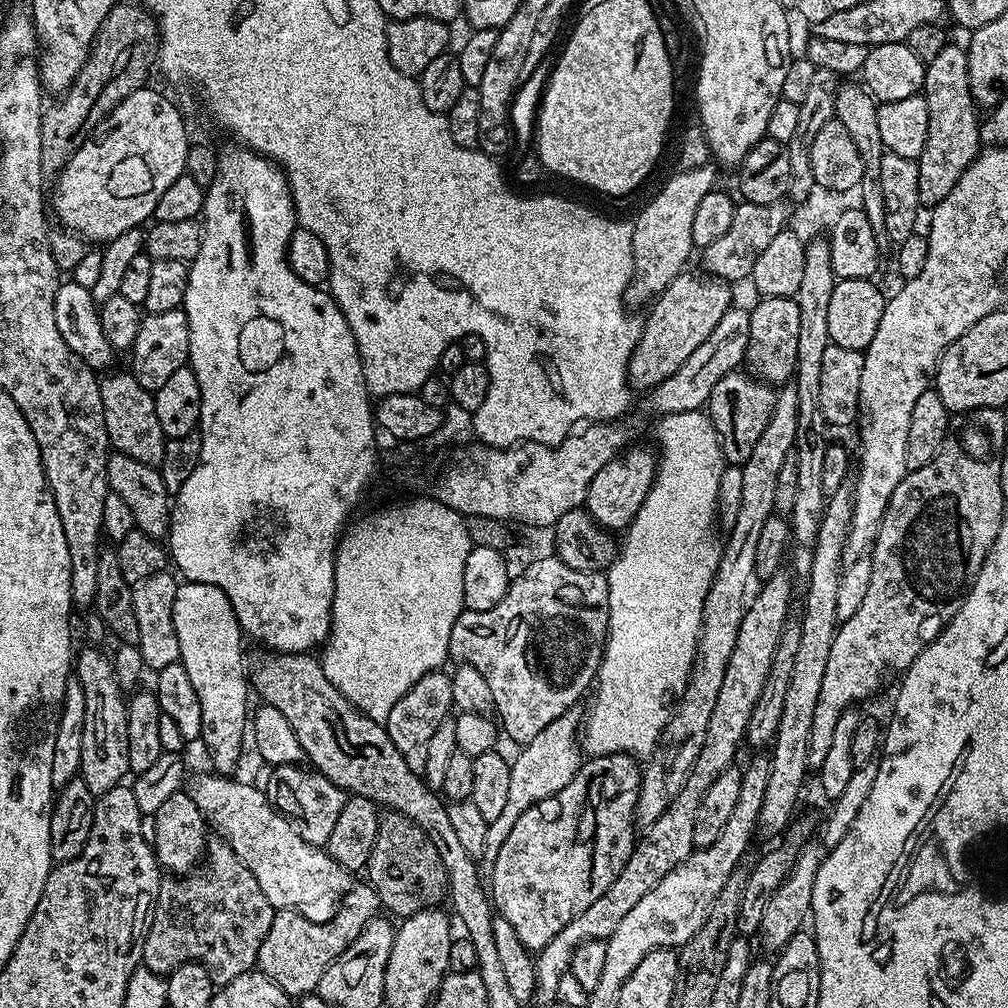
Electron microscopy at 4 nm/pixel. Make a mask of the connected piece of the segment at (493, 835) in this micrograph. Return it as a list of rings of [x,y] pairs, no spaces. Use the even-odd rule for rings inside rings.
[[[573,710],[564,712],[538,738],[534,738],[529,744],[523,745],[520,752],[511,761],[512,769],[510,770],[510,791],[508,791],[506,807],[502,810],[499,818],[488,821],[486,830],[486,850],[482,860],[485,865],[490,866],[498,858],[498,850],[502,842],[510,835],[510,830],[514,830],[514,822],[543,800],[549,800],[551,796],[556,796],[568,785],[577,772],[580,771],[582,763],[582,748],[578,743],[578,733],[582,728],[582,716],[579,711]]]

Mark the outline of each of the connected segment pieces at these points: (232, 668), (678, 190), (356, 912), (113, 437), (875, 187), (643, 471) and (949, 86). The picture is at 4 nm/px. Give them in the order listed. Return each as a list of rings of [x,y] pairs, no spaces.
[[[184,582],[179,585],[174,594],[174,630],[178,634],[178,650],[180,651],[180,665],[186,670],[186,674],[190,674],[190,683],[194,685],[194,691],[198,693],[198,706],[202,706],[202,730],[200,731],[200,740],[202,744],[208,747],[208,756],[212,759],[212,764],[217,773],[232,774],[236,768],[236,763],[240,760],[240,751],[244,748],[244,740],[246,744],[246,729],[250,724],[250,707],[248,708],[248,692],[250,696],[250,680],[246,675],[246,660],[244,664],[244,648],[240,645],[242,641],[242,633],[240,631],[240,623],[234,614],[234,606],[230,602],[230,598],[226,598],[226,594],[222,590],[218,590],[218,586],[213,584],[193,584]]]
[[[709,162],[697,168],[685,168],[677,171],[677,176],[672,176],[660,188],[660,193],[645,206],[640,212],[640,217],[632,224],[632,281],[626,286],[624,291],[624,303],[629,309],[636,310],[639,304],[648,306],[655,301],[656,297],[678,278],[681,272],[689,267],[688,259],[694,253],[694,245],[690,229],[694,223],[694,214],[698,211],[698,202],[707,192],[713,191],[717,187],[715,163]]]
[[[367,882],[353,883],[344,895],[339,910],[326,922],[310,922],[310,918],[302,918],[294,910],[285,908],[277,911],[274,922],[270,922],[270,930],[266,938],[261,940],[256,963],[259,971],[269,976],[277,986],[293,998],[303,998],[315,993],[322,982],[322,974],[344,951],[362,934],[362,930],[371,920],[377,919],[382,905],[378,894]]]
[[[131,371],[107,373],[100,380],[102,414],[108,431],[108,443],[115,451],[124,452],[138,462],[158,466],[162,462],[164,441],[166,439],[162,425],[158,423],[158,414],[154,414],[154,395],[137,382]]]
[[[841,85],[836,93],[835,98],[835,119],[842,122],[849,131],[850,138],[854,141],[854,146],[858,149],[859,158],[862,160],[862,178],[858,185],[858,193],[860,192],[860,207],[870,221],[873,227],[874,240],[878,244],[878,248],[882,254],[887,253],[892,246],[889,234],[886,233],[886,214],[885,203],[883,201],[882,191],[882,158],[884,157],[884,143],[879,133],[878,114],[879,105],[871,95],[859,85],[846,86]]]
[[[625,447],[616,453],[614,459],[606,462],[598,474],[594,474],[594,482],[590,482],[588,496],[584,499],[583,507],[596,521],[600,528],[627,529],[632,519],[638,514],[652,481],[656,479],[657,455],[648,448]]]
[[[950,42],[938,54],[938,58],[927,61],[924,69],[924,86],[922,94],[926,98],[926,110],[930,110],[930,127],[926,130],[926,146],[918,161],[918,194],[924,206],[935,206],[950,194],[958,182],[958,178],[966,171],[981,151],[980,126],[976,120],[978,105],[970,94],[970,70],[968,69],[968,53],[956,42]]]

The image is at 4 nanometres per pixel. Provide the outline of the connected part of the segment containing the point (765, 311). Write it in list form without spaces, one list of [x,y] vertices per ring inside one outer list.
[[[766,296],[750,308],[750,342],[746,368],[757,380],[783,386],[793,379],[798,354],[798,306],[790,296]]]

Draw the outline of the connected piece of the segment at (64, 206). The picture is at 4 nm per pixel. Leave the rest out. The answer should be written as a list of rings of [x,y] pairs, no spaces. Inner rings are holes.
[[[145,86],[134,90],[134,94],[130,94],[120,103],[118,107],[108,116],[104,117],[104,121],[92,131],[86,142],[82,142],[82,146],[70,158],[70,162],[66,162],[66,166],[60,171],[59,176],[55,177],[56,193],[51,193],[50,208],[56,211],[56,216],[61,220],[63,227],[69,232],[75,232],[77,236],[84,237],[89,242],[102,240],[101,242],[109,242],[118,238],[120,234],[124,234],[126,230],[131,228],[139,228],[144,224],[143,220],[147,216],[151,217],[158,206],[158,198],[162,198],[166,186],[170,186],[170,182],[174,182],[174,178],[185,175],[184,167],[186,166],[186,154],[188,153],[188,145],[190,137],[188,137],[188,128],[184,125],[184,120],[180,117],[180,112],[163,96],[160,92],[155,92],[152,86]]]

